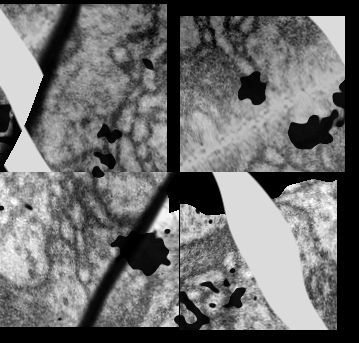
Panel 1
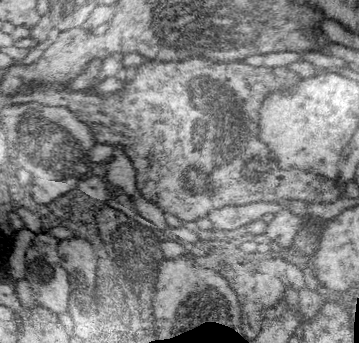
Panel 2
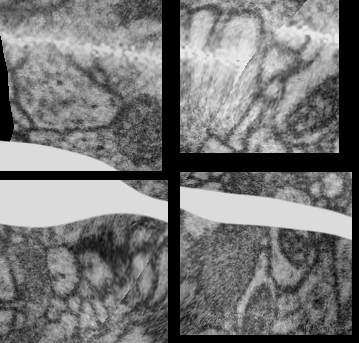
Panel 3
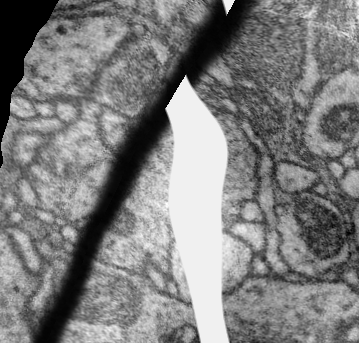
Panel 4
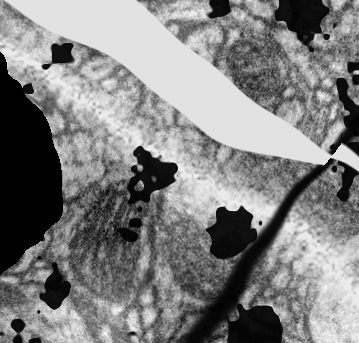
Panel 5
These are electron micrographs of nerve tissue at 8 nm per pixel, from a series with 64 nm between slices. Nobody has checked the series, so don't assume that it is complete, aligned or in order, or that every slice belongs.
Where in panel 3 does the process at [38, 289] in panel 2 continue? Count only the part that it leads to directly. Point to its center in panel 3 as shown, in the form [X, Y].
[290, 251]

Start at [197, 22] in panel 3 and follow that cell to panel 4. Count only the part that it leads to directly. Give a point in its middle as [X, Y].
[154, 274]

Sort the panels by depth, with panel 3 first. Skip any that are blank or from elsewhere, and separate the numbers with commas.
3, 4, 1, 2, 5

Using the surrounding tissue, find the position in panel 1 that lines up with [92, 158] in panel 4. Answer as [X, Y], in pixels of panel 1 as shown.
[328, 204]

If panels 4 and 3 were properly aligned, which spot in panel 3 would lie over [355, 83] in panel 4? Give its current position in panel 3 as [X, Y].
[289, 288]

